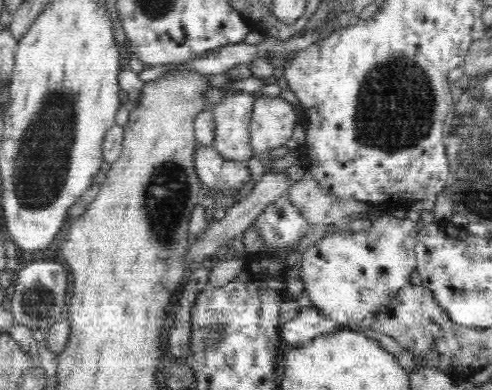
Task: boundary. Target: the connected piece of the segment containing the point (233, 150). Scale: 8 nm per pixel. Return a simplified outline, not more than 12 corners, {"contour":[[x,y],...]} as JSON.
{"contour":[[228,92],[210,105],[213,147],[228,161],[254,157],[249,132],[254,99]]}

